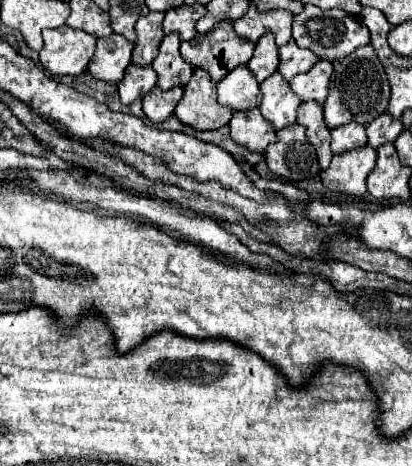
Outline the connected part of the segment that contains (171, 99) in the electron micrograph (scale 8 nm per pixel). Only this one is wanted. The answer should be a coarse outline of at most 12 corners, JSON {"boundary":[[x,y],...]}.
{"boundary":[[152,89],[142,99],[146,117],[154,123],[174,113],[184,89]]}

